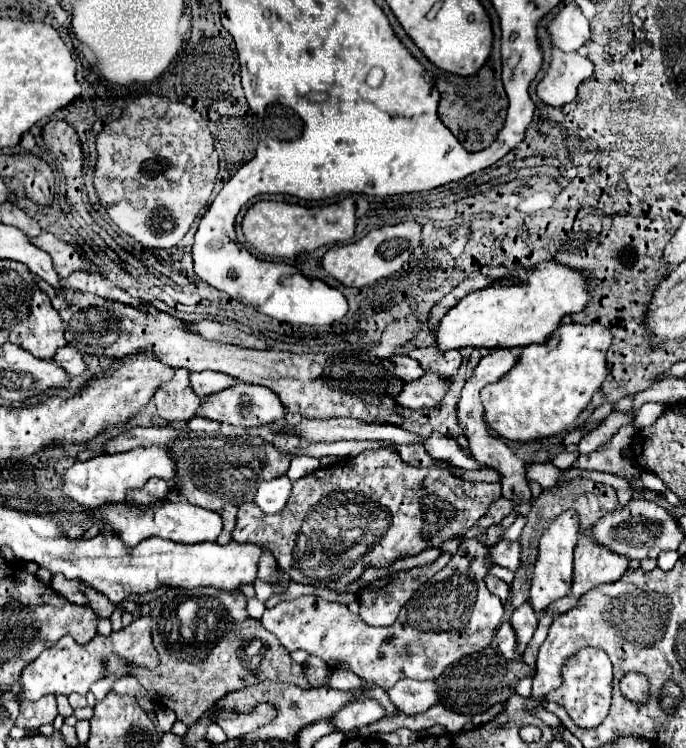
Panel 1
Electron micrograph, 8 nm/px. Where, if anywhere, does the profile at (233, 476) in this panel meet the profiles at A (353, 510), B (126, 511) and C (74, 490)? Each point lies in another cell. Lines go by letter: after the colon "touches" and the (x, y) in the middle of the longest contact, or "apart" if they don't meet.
A: touches (245, 500)
B: touches (199, 505)
C: touches (176, 463)

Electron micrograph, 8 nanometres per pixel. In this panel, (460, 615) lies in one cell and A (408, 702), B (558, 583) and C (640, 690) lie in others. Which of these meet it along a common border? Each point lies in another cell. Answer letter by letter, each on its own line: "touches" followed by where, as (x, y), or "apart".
A: touches (410, 678)
B: apart
C: apart

